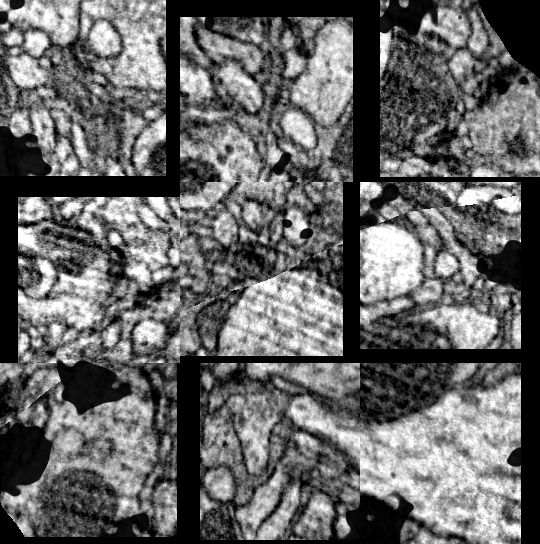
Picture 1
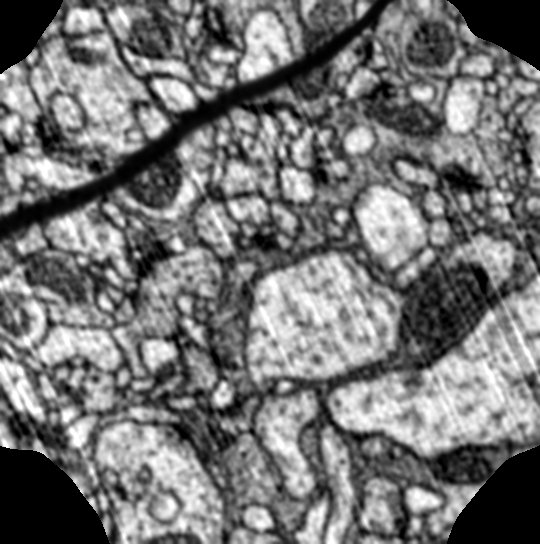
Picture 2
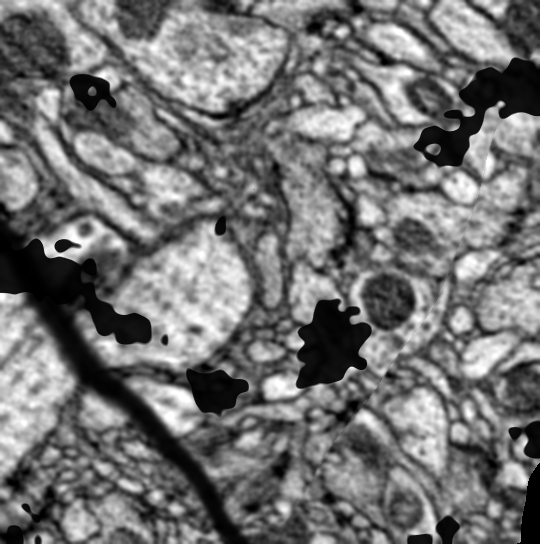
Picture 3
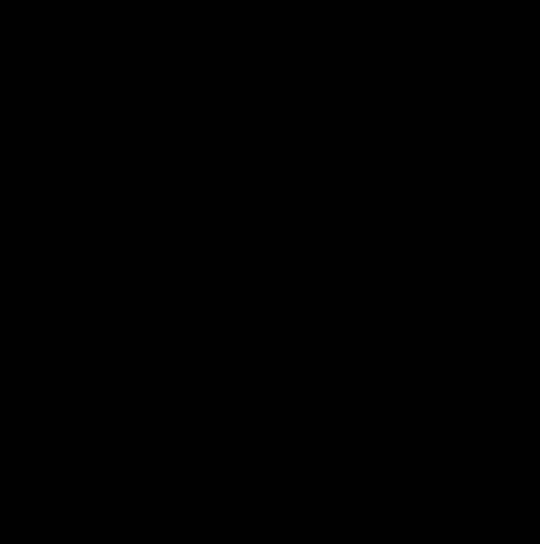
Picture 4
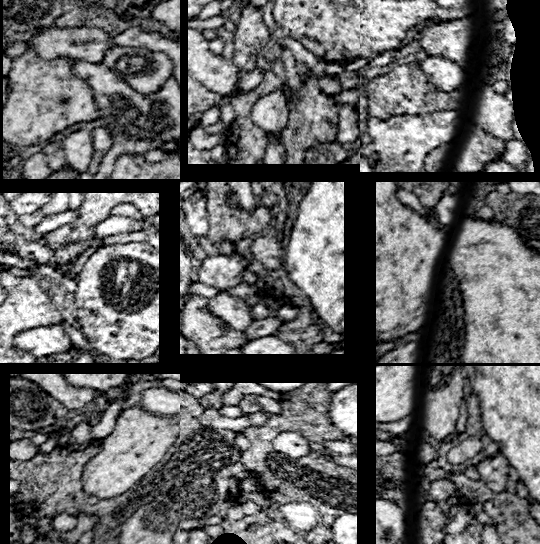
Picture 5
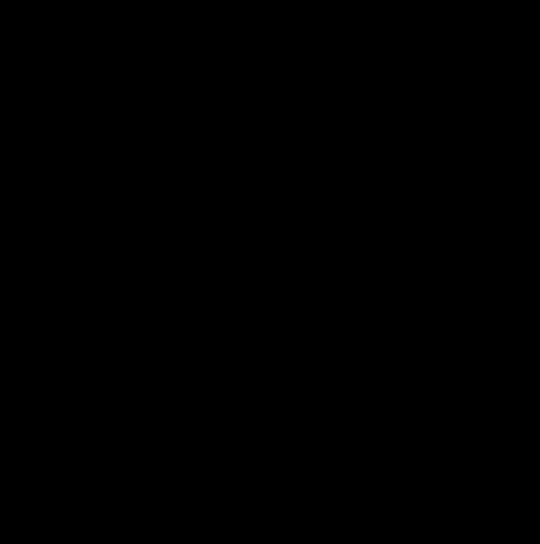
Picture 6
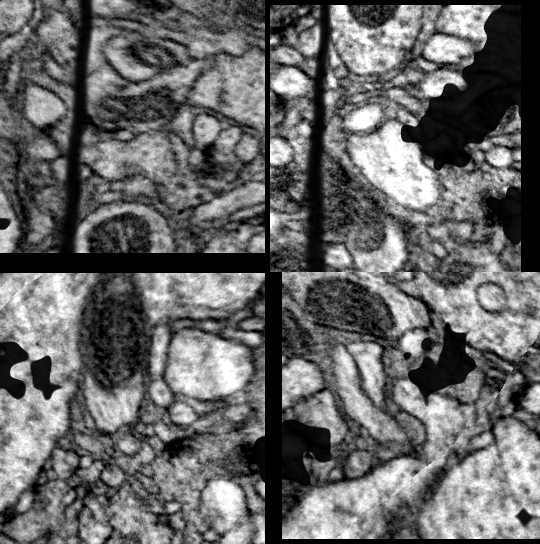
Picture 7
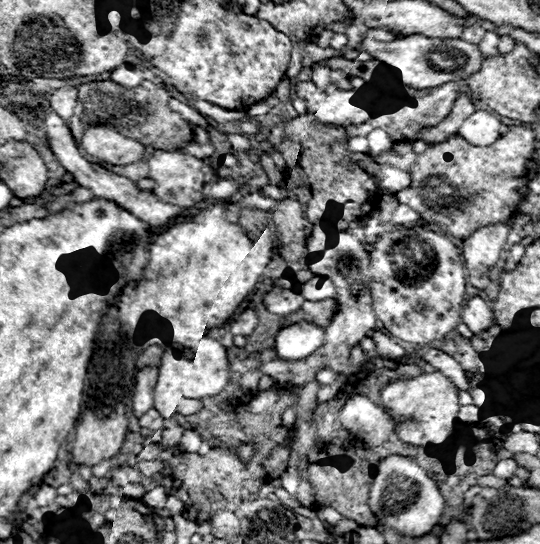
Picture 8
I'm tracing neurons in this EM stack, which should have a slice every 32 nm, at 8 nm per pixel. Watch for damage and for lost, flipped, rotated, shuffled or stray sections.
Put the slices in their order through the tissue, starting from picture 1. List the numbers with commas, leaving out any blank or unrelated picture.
1, 5, 7, 2, 3, 8

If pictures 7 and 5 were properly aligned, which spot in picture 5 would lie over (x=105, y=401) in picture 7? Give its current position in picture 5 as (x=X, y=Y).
(x=442, y=405)

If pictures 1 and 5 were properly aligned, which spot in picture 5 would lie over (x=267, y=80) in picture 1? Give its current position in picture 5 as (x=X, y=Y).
(x=105, y=399)

